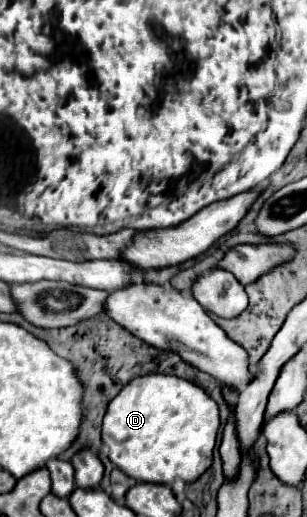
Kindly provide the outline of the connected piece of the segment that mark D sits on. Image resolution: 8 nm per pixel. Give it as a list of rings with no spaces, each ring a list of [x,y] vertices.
[[[144,375],[132,379],[108,405],[102,423],[102,443],[110,449],[110,461],[138,483],[172,485],[176,479],[184,483],[196,481],[212,465],[216,435],[220,427],[220,409],[206,391],[186,379],[174,375]]]

